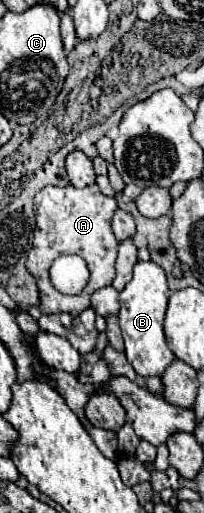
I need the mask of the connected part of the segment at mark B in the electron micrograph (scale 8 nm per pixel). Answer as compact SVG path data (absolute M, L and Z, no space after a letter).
M138 261L132 281L120 291L120 327L126 343L126 357L142 377L162 375L175 359L164 337L164 315L168 307L168 281L164 269L154 261Z

